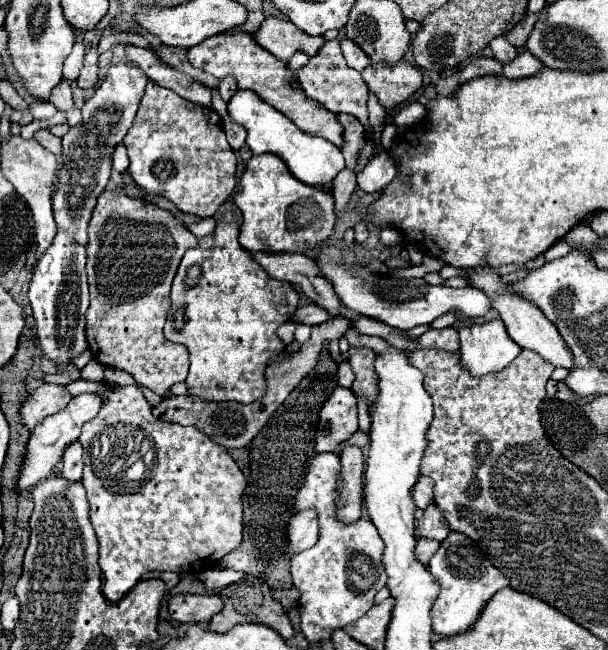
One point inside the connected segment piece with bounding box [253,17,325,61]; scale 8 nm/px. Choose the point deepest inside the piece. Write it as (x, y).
(279, 36)

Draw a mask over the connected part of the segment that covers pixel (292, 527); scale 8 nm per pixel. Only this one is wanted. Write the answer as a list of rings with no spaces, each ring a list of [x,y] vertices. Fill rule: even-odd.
[[[301,511],[295,515],[287,529],[287,553],[293,557],[305,549],[311,549],[319,537],[319,521],[315,511]]]

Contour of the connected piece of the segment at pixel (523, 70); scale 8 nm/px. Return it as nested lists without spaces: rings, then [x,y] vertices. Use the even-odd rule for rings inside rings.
[[[525,51],[525,53],[519,53],[513,63],[505,65],[505,67],[503,67],[503,73],[505,73],[507,79],[517,81],[517,79],[533,77],[533,75],[537,75],[541,69],[543,69],[543,63],[539,63],[539,59],[535,59],[529,51]]]

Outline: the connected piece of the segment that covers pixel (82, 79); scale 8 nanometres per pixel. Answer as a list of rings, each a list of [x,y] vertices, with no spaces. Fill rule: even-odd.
[[[93,43],[91,49],[87,51],[87,55],[85,55],[83,69],[81,69],[79,77],[77,77],[77,87],[81,87],[81,89],[91,89],[91,87],[95,87],[95,83],[97,83],[97,71],[99,71],[99,67],[97,67],[97,57],[99,57],[99,53],[97,53],[97,43]]]

